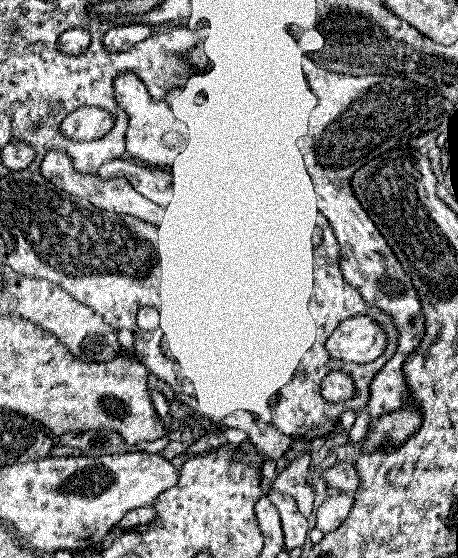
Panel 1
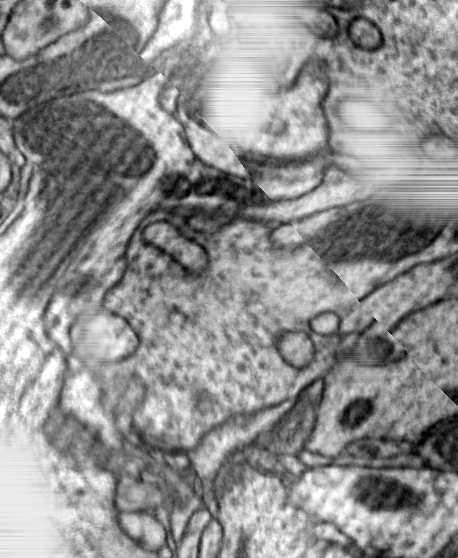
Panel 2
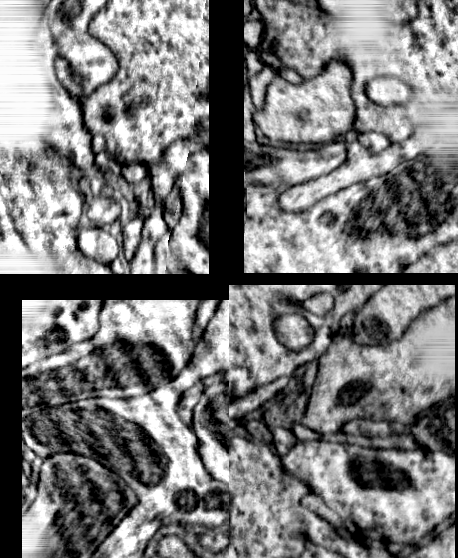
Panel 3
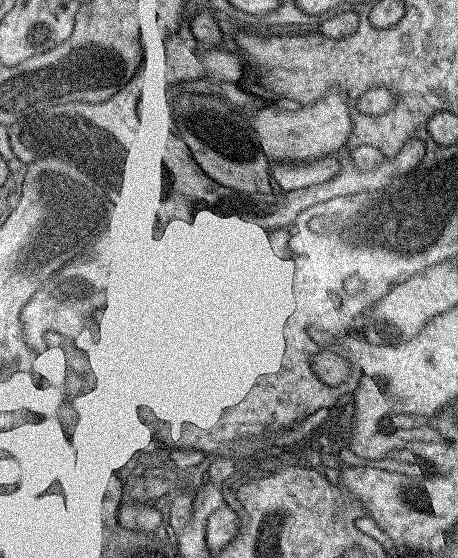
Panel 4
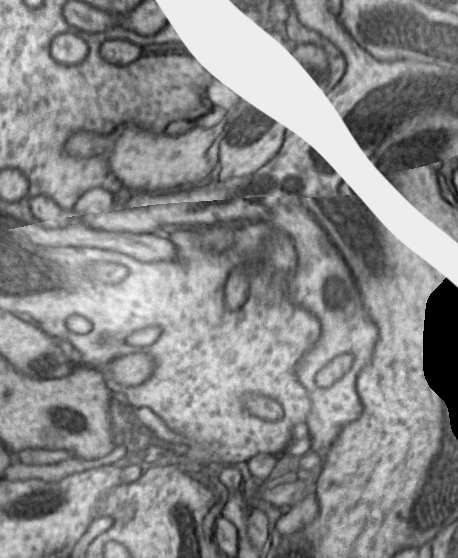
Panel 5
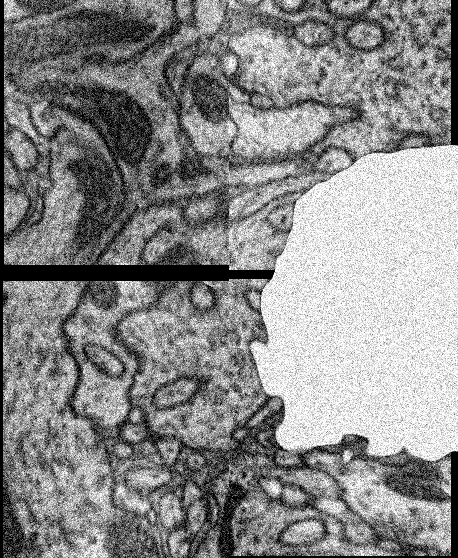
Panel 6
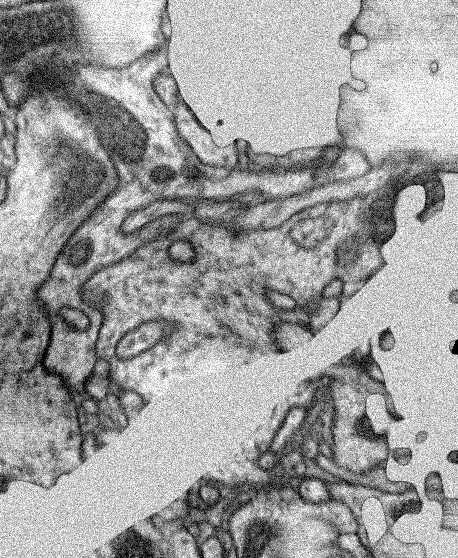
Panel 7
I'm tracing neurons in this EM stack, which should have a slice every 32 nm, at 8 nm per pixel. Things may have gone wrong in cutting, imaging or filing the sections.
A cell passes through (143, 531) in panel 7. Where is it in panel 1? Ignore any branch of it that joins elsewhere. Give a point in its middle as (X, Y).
(331, 515)

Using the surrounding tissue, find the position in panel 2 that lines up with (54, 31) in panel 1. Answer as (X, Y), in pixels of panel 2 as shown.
(383, 26)

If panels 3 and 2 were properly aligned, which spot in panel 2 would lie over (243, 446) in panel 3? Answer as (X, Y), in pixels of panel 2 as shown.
(257, 479)

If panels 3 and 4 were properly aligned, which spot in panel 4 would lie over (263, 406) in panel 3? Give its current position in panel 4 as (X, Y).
(306, 435)

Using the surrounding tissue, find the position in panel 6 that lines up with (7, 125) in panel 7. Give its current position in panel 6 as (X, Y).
(41, 151)

